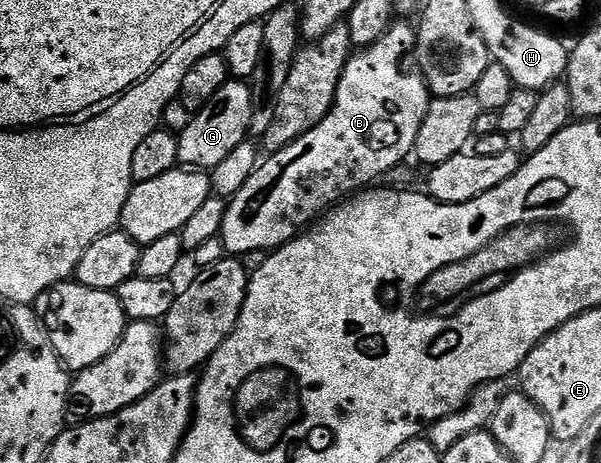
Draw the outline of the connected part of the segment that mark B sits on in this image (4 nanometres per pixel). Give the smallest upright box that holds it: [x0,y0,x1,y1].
[223,21,430,256]

